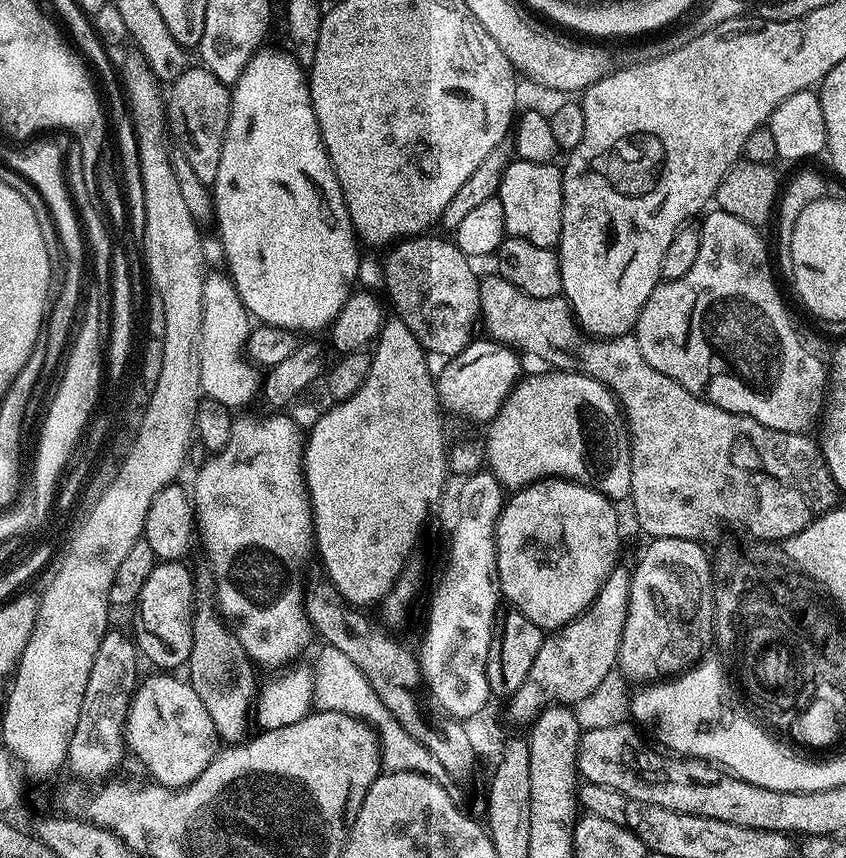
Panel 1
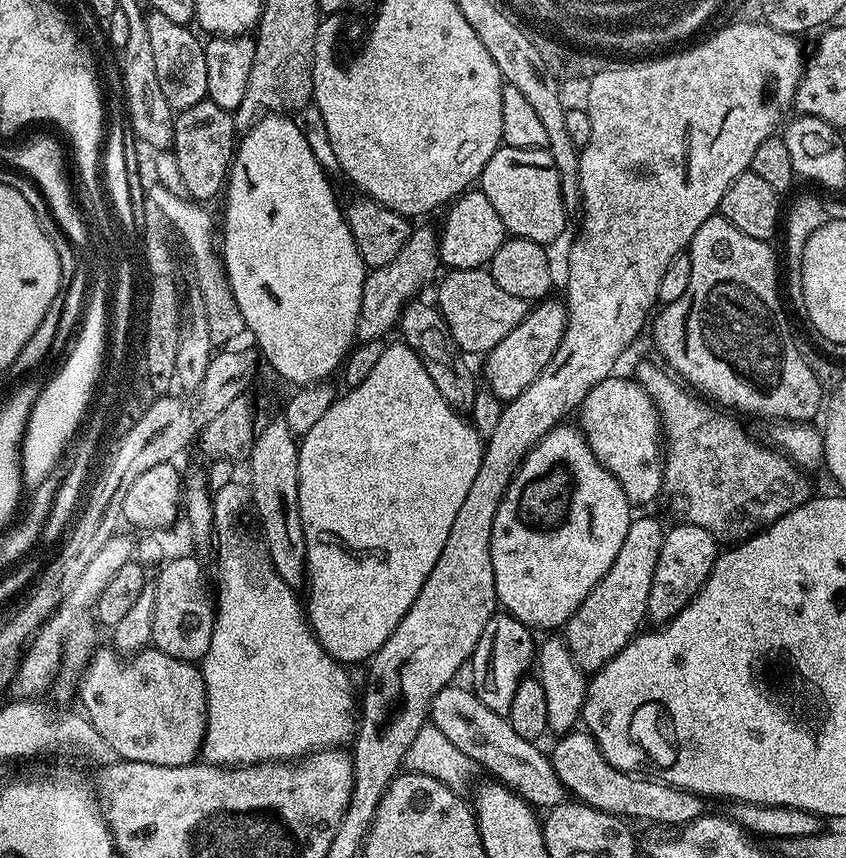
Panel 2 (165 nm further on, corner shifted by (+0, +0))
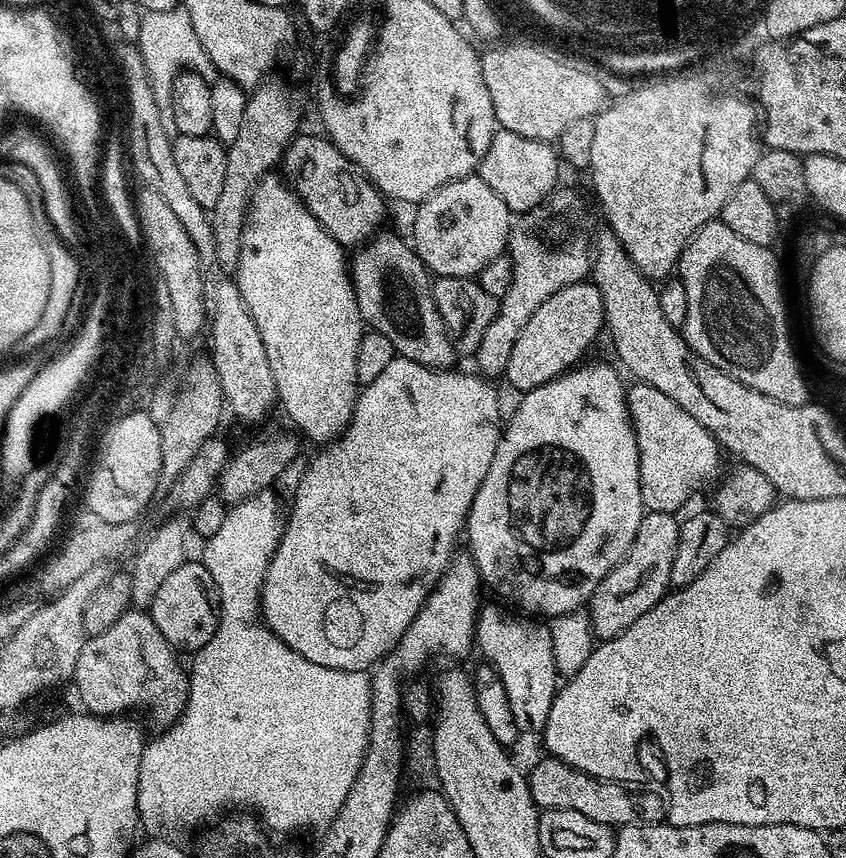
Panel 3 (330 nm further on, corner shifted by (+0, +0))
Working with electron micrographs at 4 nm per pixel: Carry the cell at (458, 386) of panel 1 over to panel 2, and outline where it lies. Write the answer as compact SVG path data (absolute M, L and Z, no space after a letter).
M552 299L537 303L527 318L518 322L518 326L514 326L514 330L510 330L510 334L483 357L487 387L502 402L518 398L518 394L522 394L522 390L526 390L526 386L530 386L530 382L546 370L546 362L554 358L554 350L558 350L562 342L564 331L568 328L568 310L561 301L559 304Z

